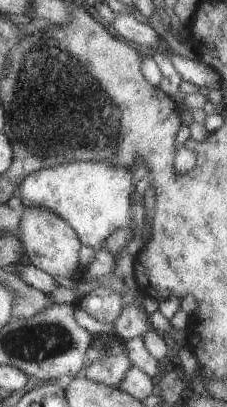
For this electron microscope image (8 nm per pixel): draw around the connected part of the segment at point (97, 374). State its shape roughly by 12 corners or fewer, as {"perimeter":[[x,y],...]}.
{"perimeter":[[126,351],[89,363],[83,375],[119,386],[132,366]]}

